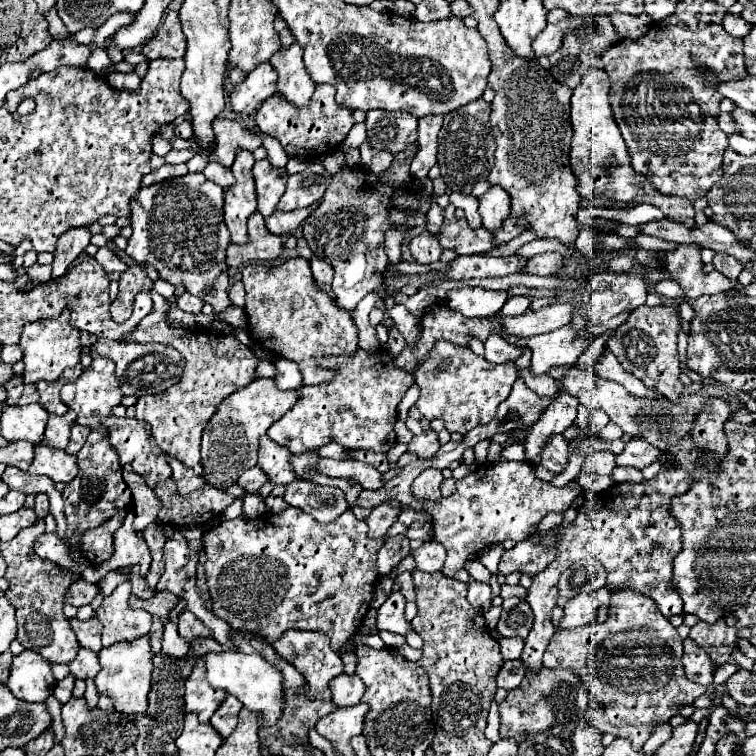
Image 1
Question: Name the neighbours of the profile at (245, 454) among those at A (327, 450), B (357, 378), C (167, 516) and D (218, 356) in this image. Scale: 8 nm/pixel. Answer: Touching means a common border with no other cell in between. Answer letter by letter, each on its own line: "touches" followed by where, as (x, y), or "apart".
A: apart
B: touches (285, 412)
C: touches (215, 486)
D: touches (214, 414)

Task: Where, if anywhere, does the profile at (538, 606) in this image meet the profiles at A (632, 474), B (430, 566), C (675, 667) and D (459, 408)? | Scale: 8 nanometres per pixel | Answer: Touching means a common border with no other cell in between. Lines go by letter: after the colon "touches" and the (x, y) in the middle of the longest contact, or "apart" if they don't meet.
A: touches (630, 482)
B: apart
C: touches (646, 596)
D: apart

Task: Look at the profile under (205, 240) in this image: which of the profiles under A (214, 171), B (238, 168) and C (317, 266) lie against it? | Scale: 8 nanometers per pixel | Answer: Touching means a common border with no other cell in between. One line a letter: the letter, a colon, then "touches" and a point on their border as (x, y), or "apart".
A: touches (213, 181)
B: touches (223, 217)
C: apart

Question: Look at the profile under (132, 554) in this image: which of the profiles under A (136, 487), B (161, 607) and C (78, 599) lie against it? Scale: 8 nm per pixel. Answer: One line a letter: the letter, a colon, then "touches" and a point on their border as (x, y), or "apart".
A: touches (133, 520)
B: apart
C: touches (88, 582)

